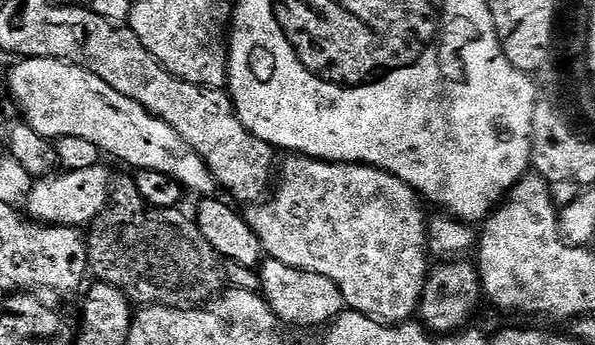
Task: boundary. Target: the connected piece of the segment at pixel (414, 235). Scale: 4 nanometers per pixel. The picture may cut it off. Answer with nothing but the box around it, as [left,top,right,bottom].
[243,156,431,326]

